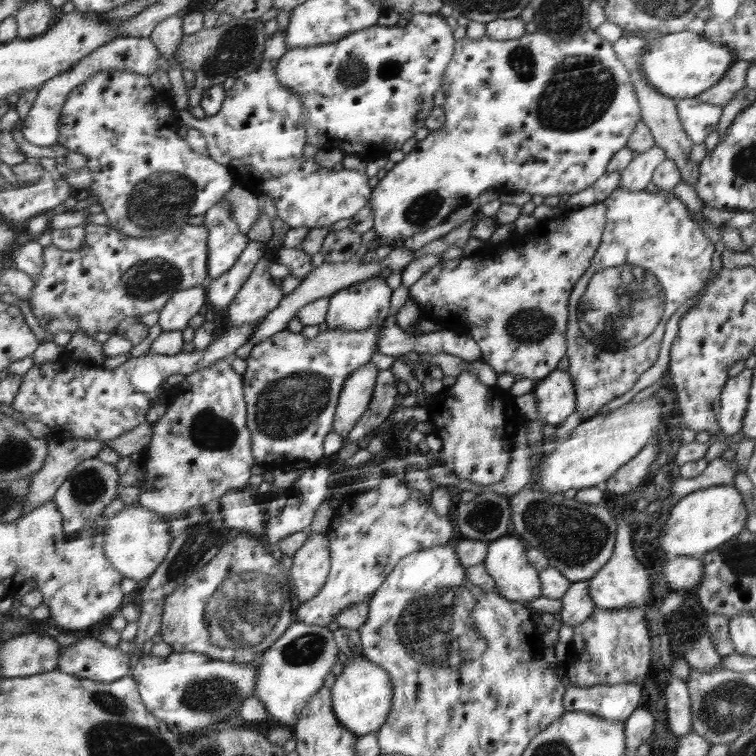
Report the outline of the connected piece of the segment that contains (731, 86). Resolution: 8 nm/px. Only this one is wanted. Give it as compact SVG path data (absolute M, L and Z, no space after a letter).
M742 59L732 62L732 66L728 68L728 73L724 74L724 77L720 78L716 85L704 90L704 93L698 94L697 97L702 102L722 108L726 107L726 104L736 96L736 92L745 86L746 72L748 72L750 66L750 61L746 62Z

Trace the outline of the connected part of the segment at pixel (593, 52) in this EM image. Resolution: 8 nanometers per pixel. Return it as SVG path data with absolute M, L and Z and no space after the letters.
M594 30L576 34L567 38L555 38L545 32L535 31L514 39L493 39L484 35L478 39L466 37L456 40L456 52L448 64L443 78L444 114L446 121L437 130L426 131L416 142L416 147L407 153L404 159L397 162L384 178L372 189L372 202L368 205L374 210L374 231L379 238L386 238L390 244L398 240L406 240L417 232L424 232L432 226L444 222L444 216L450 216L454 210L462 208L464 202L474 200L478 194L488 189L506 188L506 192L529 192L531 195L561 196L576 194L595 184L604 173L611 160L628 142L636 123L642 118L638 92L631 78L629 67L616 58L612 43L603 39Z

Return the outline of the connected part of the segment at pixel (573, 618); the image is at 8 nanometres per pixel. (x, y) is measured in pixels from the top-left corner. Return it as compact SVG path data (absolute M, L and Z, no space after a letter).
M588 580L571 583L570 589L563 595L560 616L562 624L578 626L590 618L596 605L590 595Z

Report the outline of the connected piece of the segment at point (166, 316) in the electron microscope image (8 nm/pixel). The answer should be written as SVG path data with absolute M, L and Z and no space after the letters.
M203 284L192 286L192 288L180 290L175 293L159 311L158 326L162 331L172 333L173 331L183 331L190 318L196 316L200 311L200 306L206 302L206 290L202 288Z

